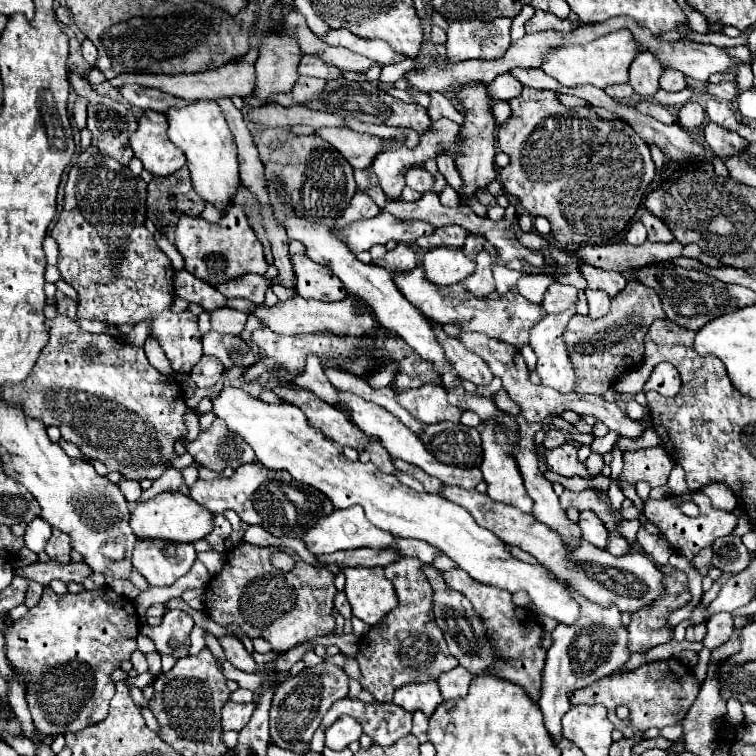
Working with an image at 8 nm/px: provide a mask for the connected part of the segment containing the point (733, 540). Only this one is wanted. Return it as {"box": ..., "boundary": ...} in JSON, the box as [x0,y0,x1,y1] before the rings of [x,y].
{"box":[711,535,751,573],"boundary":[[[727,535],[727,537],[715,539],[711,563],[717,569],[721,569],[723,573],[739,573],[749,567],[751,557],[749,557],[749,551],[743,545],[741,537]]]}

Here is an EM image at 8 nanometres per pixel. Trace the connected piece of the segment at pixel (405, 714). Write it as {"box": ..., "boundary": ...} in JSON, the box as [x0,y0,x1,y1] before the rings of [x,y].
{"box":[321,697,411,747],"boundary":[[[349,697],[339,699],[331,705],[331,711],[321,719],[321,729],[331,727],[339,717],[351,715],[363,727],[363,733],[373,739],[379,747],[389,747],[411,731],[411,713],[395,703],[373,703],[353,701]]]}

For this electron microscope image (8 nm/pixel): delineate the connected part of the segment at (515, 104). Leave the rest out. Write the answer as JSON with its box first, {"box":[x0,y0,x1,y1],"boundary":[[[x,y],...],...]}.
{"box":[497,87,655,249],"boundary":[[[525,87],[519,97],[509,101],[511,119],[501,125],[497,145],[509,155],[511,163],[499,171],[505,191],[517,197],[523,209],[531,215],[541,215],[551,221],[551,237],[565,249],[579,249],[585,245],[609,243],[637,213],[645,189],[655,177],[655,165],[647,143],[625,123],[597,119],[593,123],[593,111],[587,107],[565,107],[557,101],[553,91],[541,91]]]}

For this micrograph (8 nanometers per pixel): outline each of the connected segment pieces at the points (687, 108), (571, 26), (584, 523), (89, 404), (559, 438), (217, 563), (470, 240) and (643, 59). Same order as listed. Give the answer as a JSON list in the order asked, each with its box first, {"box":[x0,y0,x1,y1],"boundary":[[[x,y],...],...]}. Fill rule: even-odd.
[{"box":[679,101,705,129],"boundary":[[[687,101],[681,109],[679,109],[679,125],[685,129],[697,129],[705,123],[705,111],[697,101]]]},{"box":[525,10,581,34],"boundary":[[[536,10],[532,18],[525,23],[525,29],[527,34],[546,30],[557,30],[568,33],[575,31],[580,24],[581,22],[572,22],[568,19],[561,20],[551,13]]]},{"box":[577,511,609,549],"boundary":[[[583,511],[577,525],[581,527],[585,541],[589,541],[589,543],[593,543],[595,547],[601,547],[601,549],[607,545],[609,533],[607,533],[605,525],[601,523],[601,519],[593,511]]]},{"box":[3,315,189,479],"boundary":[[[65,315],[46,319],[45,327],[49,331],[49,343],[39,353],[31,375],[23,383],[11,385],[13,397],[3,397],[3,401],[17,407],[21,405],[27,417],[43,421],[45,427],[57,425],[61,429],[61,437],[75,443],[85,457],[101,461],[109,471],[117,471],[125,479],[159,479],[177,457],[173,449],[175,439],[187,433],[185,415],[189,407],[183,399],[181,385],[175,383],[175,379],[161,375],[147,361],[143,347],[127,345],[105,333],[87,333]],[[85,347],[99,347],[99,357],[95,361],[83,359],[81,351]]]},{"box":[543,429,567,449],"boundary":[[[549,429],[549,431],[545,433],[543,445],[545,445],[547,449],[555,449],[555,447],[559,447],[559,445],[563,445],[563,443],[567,443],[567,435],[565,435],[561,429]]]},{"box":[197,551,225,575],"boundary":[[[217,551],[199,553],[197,559],[203,561],[203,565],[207,565],[207,569],[209,569],[211,575],[217,575],[223,569],[223,563],[225,563],[225,555],[223,553],[217,553]]]},{"box":[463,233,485,259],"boundary":[[[471,233],[471,235],[467,237],[465,245],[463,245],[463,251],[473,259],[473,257],[483,249],[483,241],[485,241],[485,239],[483,239],[481,235],[473,235],[473,233]]]},{"box":[629,51,663,97],"boundary":[[[645,51],[635,57],[629,67],[629,83],[633,85],[635,93],[643,97],[651,97],[659,89],[659,77],[663,73],[663,65],[655,59],[653,53]]]}]

